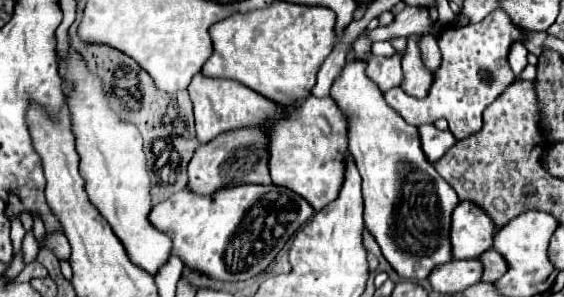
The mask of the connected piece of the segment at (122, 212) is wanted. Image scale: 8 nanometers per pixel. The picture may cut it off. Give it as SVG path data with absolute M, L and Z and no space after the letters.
M71 50L69 62L59 68L59 74L75 82L75 90L71 92L67 102L73 122L71 128L77 138L77 150L81 154L79 170L85 178L89 200L111 224L113 232L123 242L131 262L135 262L149 274L155 274L159 266L169 258L171 240L163 232L155 230L147 220L147 214L151 210L151 196L149 172L145 168L145 154L141 148L141 134L135 124L121 120L115 112L111 112L105 100L101 80L85 68L85 62L79 58L77 52Z

